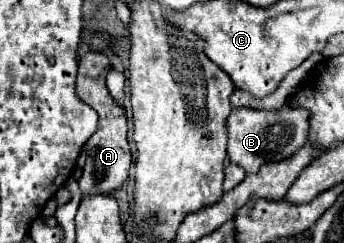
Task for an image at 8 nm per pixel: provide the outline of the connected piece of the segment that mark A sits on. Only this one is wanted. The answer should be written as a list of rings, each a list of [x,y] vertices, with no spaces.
[[[84,51],[80,55],[78,61],[78,79],[76,79],[76,93],[78,97],[88,103],[96,113],[98,113],[98,131],[84,143],[84,151],[86,151],[86,165],[82,169],[82,177],[80,181],[80,189],[82,195],[96,195],[96,193],[110,193],[112,189],[118,189],[128,173],[130,173],[130,165],[132,165],[132,153],[130,153],[130,145],[128,145],[128,119],[124,113],[124,107],[120,107],[106,83],[102,83],[108,75],[108,71],[112,71],[110,59],[106,53],[102,51]]]

